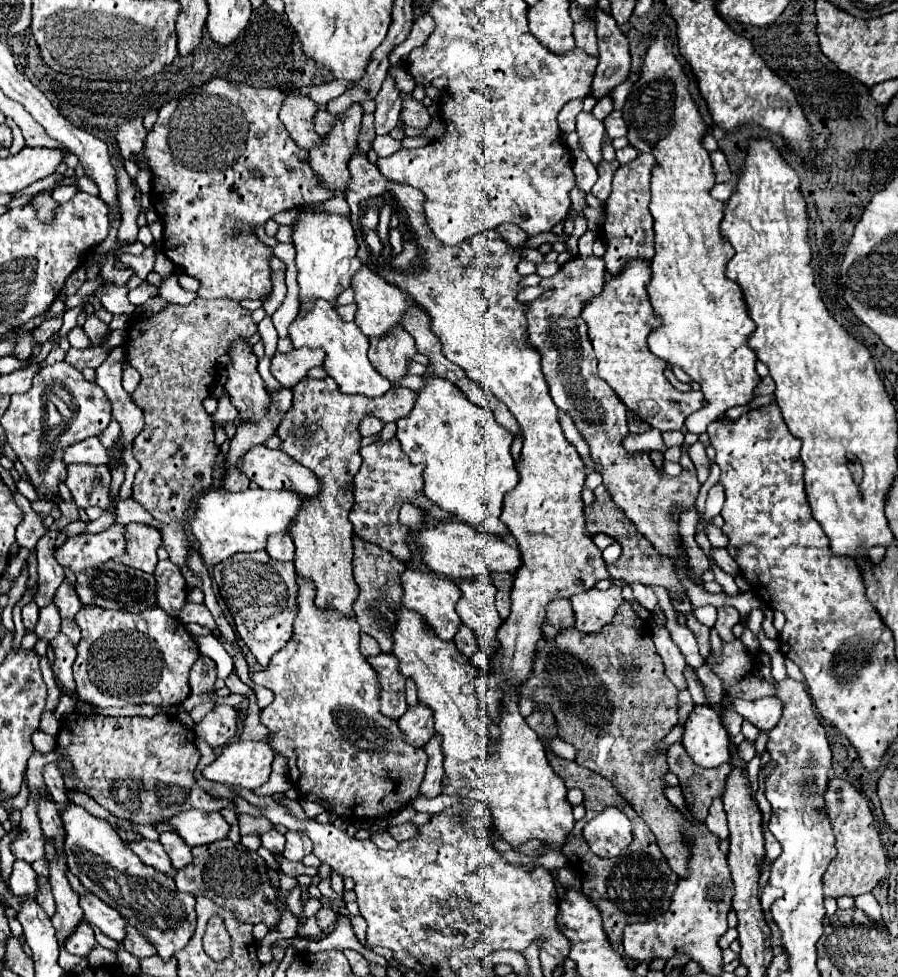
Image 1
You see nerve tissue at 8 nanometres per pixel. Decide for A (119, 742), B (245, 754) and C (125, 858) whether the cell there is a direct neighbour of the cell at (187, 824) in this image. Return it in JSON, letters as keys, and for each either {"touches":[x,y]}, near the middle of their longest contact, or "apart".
{"A":{"touches":[189,809]},"B":"apart","C":"apart"}

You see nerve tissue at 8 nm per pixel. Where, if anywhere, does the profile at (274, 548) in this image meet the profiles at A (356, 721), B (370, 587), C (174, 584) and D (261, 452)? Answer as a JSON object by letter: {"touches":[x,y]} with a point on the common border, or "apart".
{"A":"apart","B":"apart","C":"apart","D":"apart"}

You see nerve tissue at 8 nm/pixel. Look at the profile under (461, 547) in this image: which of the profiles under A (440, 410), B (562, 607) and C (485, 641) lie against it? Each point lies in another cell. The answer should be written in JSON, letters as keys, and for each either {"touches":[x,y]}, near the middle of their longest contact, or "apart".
{"A":{"touches":[477,528]},"B":"apart","C":{"touches":[474,578]}}

